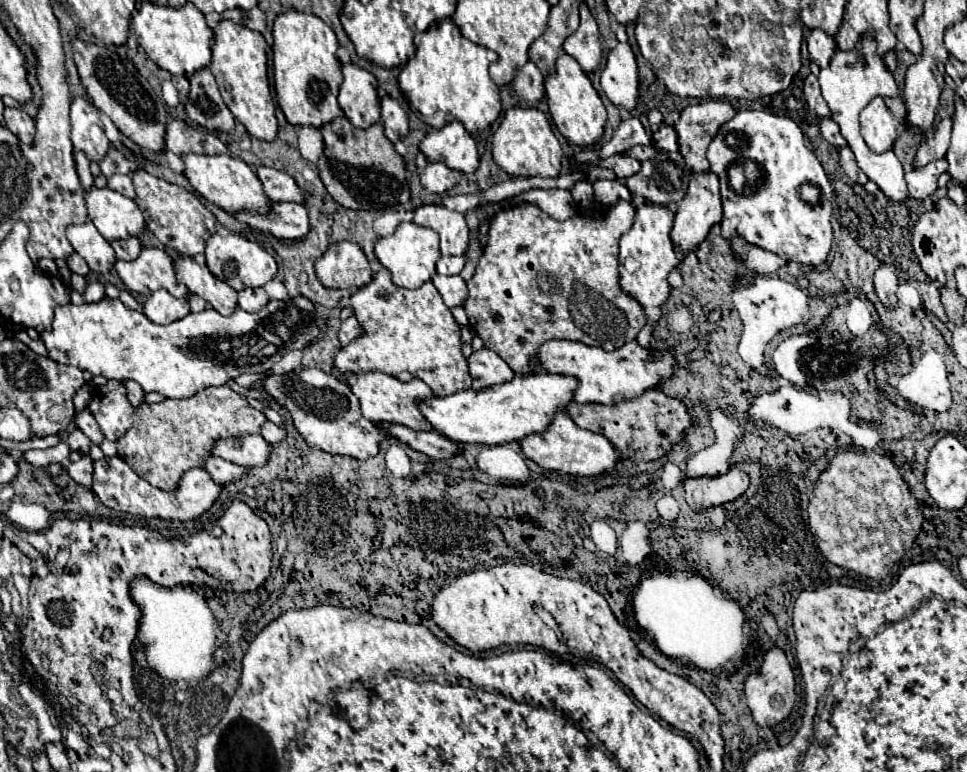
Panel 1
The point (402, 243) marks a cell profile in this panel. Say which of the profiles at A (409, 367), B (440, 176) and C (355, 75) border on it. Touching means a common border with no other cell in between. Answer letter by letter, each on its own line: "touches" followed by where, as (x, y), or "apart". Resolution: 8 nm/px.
A: touches (402, 286)
B: apart
C: apart

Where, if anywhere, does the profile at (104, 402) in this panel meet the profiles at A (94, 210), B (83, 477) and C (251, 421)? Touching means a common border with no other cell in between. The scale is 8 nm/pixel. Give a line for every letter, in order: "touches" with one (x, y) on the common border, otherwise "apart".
A: apart
B: apart
C: touches (130, 426)

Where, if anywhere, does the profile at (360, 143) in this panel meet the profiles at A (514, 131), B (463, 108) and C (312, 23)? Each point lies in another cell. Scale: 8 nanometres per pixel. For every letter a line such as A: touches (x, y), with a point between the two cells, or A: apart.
A: apart
B: apart
C: touches (330, 120)

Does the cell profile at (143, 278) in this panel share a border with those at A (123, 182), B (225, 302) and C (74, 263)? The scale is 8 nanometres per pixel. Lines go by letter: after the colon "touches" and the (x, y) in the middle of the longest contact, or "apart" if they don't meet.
A: apart
B: touches (177, 277)
C: apart

